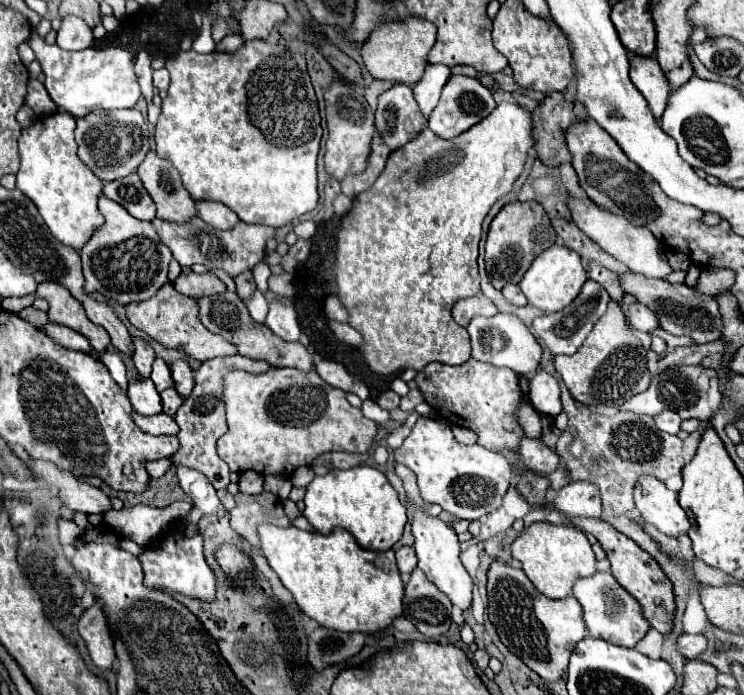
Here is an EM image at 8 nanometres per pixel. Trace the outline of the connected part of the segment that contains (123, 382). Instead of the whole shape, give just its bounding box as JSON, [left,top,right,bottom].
[98,350,128,390]

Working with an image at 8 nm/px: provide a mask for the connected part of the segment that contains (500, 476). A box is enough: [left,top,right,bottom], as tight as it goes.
[394,418,512,520]

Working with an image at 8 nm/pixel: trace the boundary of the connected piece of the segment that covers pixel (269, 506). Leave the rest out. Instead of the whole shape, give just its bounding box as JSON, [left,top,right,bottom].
[230,492,290,546]

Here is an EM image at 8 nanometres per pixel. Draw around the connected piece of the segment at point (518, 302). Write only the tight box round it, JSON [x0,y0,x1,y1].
[502,284,526,306]

